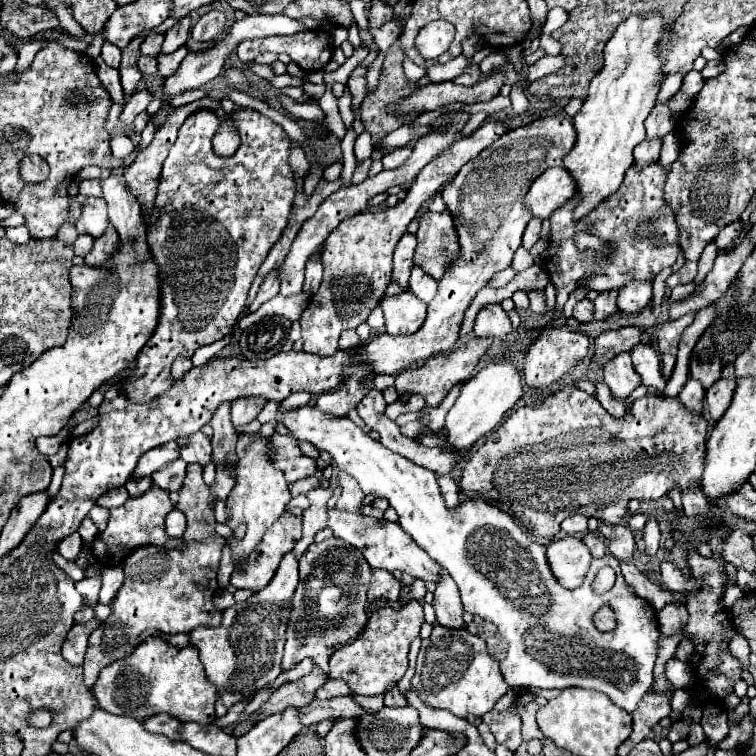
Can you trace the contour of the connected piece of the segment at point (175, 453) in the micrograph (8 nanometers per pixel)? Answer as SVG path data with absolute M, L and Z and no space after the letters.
M167 442L161 444L159 448L153 448L149 452L145 452L139 458L139 466L135 470L135 476L151 476L155 470L159 470L161 466L173 462L179 458L179 446L177 442Z

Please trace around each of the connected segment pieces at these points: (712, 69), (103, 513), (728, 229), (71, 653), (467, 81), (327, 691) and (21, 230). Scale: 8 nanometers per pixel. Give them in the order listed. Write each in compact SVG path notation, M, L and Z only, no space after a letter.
M722 60L707 61L701 74L705 79L710 79L717 77L724 69L725 65Z
M93 506L91 512L89 512L89 518L99 528L99 532L103 532L103 528L107 526L107 520L109 520L109 510L107 508L99 508L99 506Z
M739 220L727 224L727 226L717 234L717 246L727 248L727 246L739 236L739 228L741 228L741 222L739 222Z
M91 620L91 622L85 622L85 624L75 624L71 628L71 632L67 634L63 648L61 648L67 662L77 664L77 666L83 664L83 656L85 656L85 650L87 650L87 638L97 626L99 626L99 620Z
M469 66L461 76L457 76L453 82L455 84L463 84L463 86L473 86L475 82L479 82L479 78L481 78L481 72L479 72L479 66Z
M327 680L323 688L319 688L319 692L315 694L315 698L325 700L325 698L335 698L335 696L347 696L351 690L347 688L345 680Z
M19 226L19 228L7 228L7 238L15 244L25 244L27 240L31 240L29 232L25 226Z

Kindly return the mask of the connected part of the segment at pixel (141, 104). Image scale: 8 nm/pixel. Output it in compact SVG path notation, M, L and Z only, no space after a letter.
M147 90L135 92L135 96L131 96L131 98L127 100L127 104L125 104L125 108L123 108L119 120L125 122L127 128L131 128L131 122L137 118L137 114L141 114L141 112L147 108L147 104L149 104L151 100L153 100L153 96L151 96Z

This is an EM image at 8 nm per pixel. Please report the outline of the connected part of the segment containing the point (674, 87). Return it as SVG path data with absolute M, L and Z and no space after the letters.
M683 72L667 74L665 80L663 80L663 84L661 84L661 90L659 90L659 98L657 98L657 102L665 100L665 98L671 98L673 94L677 94L677 90L679 90L681 84L683 84L683 78L685 78Z

